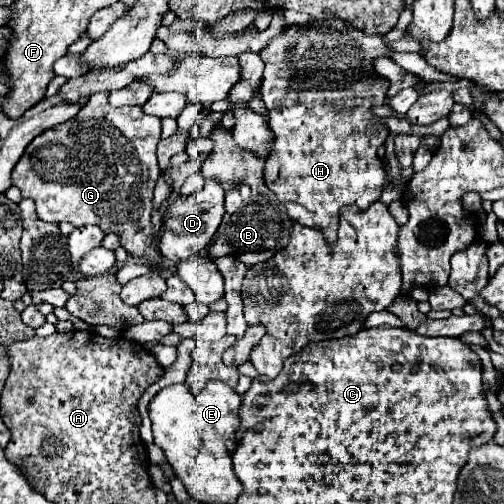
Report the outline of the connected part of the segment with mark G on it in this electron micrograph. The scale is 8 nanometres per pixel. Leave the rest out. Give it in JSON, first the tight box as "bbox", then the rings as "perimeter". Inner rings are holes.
{"bbox":[12,94,164,272],"perimeter":[[[92,94],[88,104],[68,122],[58,124],[44,134],[36,136],[20,162],[12,170],[12,186],[16,186],[24,198],[36,202],[36,214],[44,222],[70,222],[74,226],[94,224],[104,234],[118,234],[120,246],[134,258],[144,260],[154,272],[160,272],[164,258],[158,252],[154,226],[150,222],[154,184],[160,176],[156,146],[160,142],[160,118],[148,116],[140,106],[112,108],[108,104],[108,94]]]}

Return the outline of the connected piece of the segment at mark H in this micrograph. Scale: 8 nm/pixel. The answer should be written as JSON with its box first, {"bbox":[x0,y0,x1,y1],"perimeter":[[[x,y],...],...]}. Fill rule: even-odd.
{"bbox":[260,26,392,246],"perimeter":[[[290,26],[284,34],[272,38],[268,48],[260,52],[266,64],[262,100],[270,112],[270,130],[276,136],[272,154],[266,160],[264,180],[286,206],[290,218],[302,226],[322,230],[330,246],[338,238],[340,208],[354,204],[360,210],[366,210],[380,198],[386,186],[386,172],[382,168],[382,160],[376,156],[376,150],[384,144],[388,130],[382,122],[378,122],[380,118],[374,116],[370,108],[384,104],[390,82],[366,74],[372,70],[374,58],[388,56],[392,52],[384,46],[384,42],[384,36],[320,36],[320,32],[312,30],[302,34],[300,28]]]}

